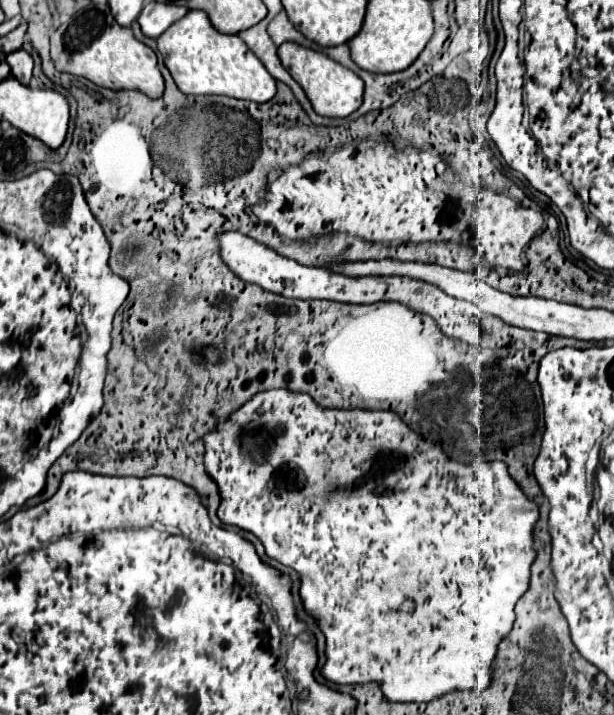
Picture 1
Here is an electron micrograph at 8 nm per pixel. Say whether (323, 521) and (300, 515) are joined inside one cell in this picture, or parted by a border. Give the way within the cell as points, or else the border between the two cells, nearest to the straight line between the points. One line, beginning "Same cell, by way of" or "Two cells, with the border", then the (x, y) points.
Same cell, by way of (323, 505), (307, 500)

